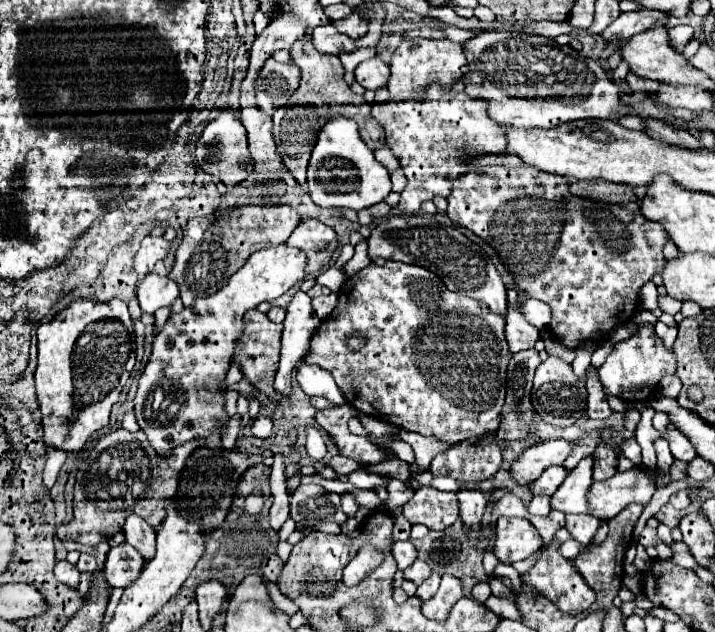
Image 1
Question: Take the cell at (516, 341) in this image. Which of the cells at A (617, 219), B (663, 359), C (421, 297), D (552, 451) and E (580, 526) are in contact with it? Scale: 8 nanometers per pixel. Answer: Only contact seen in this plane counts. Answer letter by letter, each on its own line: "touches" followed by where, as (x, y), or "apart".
A: touches (526, 293)
B: apart
C: touches (506, 338)
D: apart
E: apart

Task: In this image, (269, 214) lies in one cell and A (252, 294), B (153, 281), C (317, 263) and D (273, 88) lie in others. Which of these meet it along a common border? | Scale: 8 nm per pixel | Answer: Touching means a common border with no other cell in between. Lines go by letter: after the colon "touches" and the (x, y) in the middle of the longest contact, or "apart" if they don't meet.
A: touches (234, 272)
B: touches (176, 284)
C: touches (292, 231)
D: apart

